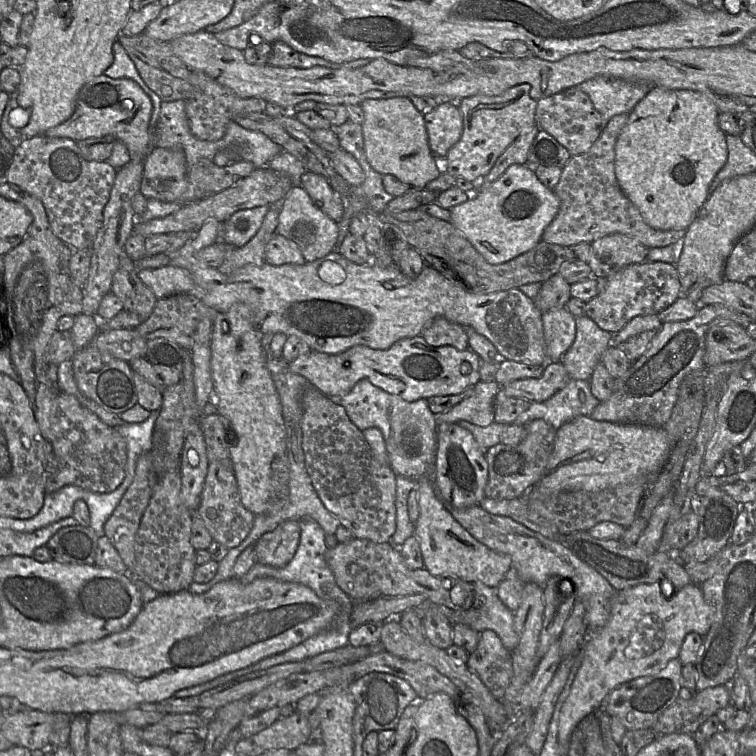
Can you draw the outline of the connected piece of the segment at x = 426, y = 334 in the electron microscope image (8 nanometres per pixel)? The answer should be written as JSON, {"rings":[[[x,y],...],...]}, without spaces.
{"rings":[[[444,317],[435,318],[421,335],[431,346],[453,346],[457,350],[468,349],[468,336],[465,329]]]}

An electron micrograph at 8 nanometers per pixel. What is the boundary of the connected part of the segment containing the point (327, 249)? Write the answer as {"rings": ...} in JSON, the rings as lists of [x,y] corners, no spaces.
{"rings":[[[293,186],[280,202],[278,225],[275,233],[293,240],[299,246],[306,262],[323,258],[337,250],[338,222],[322,212],[302,186]]]}

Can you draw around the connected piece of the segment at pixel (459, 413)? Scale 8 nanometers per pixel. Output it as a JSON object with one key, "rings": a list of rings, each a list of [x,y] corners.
{"rings":[[[479,381],[472,386],[469,397],[450,410],[436,415],[438,423],[458,423],[461,420],[485,427],[494,421],[495,396],[501,387],[495,381]]]}

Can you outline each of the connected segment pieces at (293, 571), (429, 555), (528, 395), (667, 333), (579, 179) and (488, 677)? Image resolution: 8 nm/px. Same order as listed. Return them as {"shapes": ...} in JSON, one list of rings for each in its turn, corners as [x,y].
{"shapes":[[[[305,516],[299,520],[300,541],[293,558],[283,567],[273,567],[256,562],[241,577],[242,583],[250,583],[257,578],[272,577],[284,582],[294,582],[311,588],[319,598],[323,600],[333,600],[340,606],[340,618],[347,616],[349,610],[355,603],[337,585],[335,577],[325,561],[327,546],[325,544],[326,533],[322,527],[310,516]]],[[[430,469],[430,472],[419,479],[416,487],[420,512],[414,524],[414,536],[419,540],[424,568],[434,576],[481,581],[489,587],[498,587],[511,567],[511,557],[488,548],[452,516],[446,507],[446,501],[439,495],[434,470]]],[[[561,361],[545,364],[539,378],[519,379],[502,387],[509,397],[524,398],[530,402],[543,402],[561,390],[570,380],[570,376]]],[[[709,304],[700,307],[689,320],[663,323],[644,354],[622,377],[615,380],[612,395],[600,402],[590,417],[597,421],[663,427],[678,400],[679,387],[684,377],[706,367],[704,355],[707,331],[719,324],[747,326],[751,322],[752,319],[744,313],[720,304]]],[[[628,114],[613,116],[601,130],[591,148],[580,155],[571,156],[554,192],[559,198],[559,211],[544,230],[541,239],[565,247],[581,242],[592,243],[613,233],[630,236],[648,248],[664,247],[684,237],[686,230],[659,230],[643,220],[637,207],[621,191],[615,175],[615,144],[627,124]]],[[[491,630],[479,633],[475,651],[469,653],[466,665],[497,698],[502,699],[513,676],[511,652]]]]}

